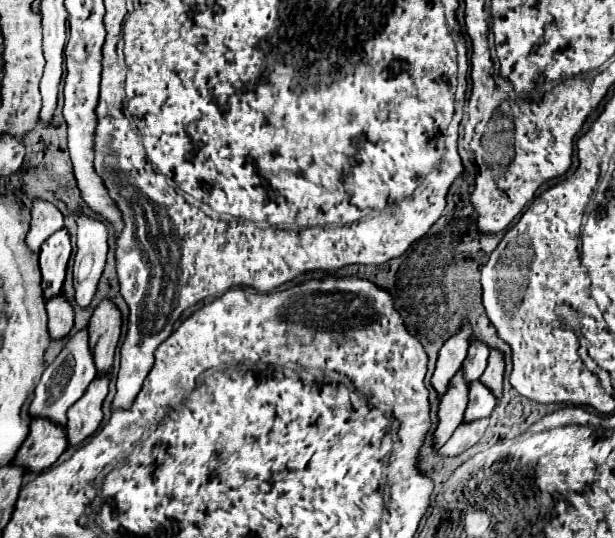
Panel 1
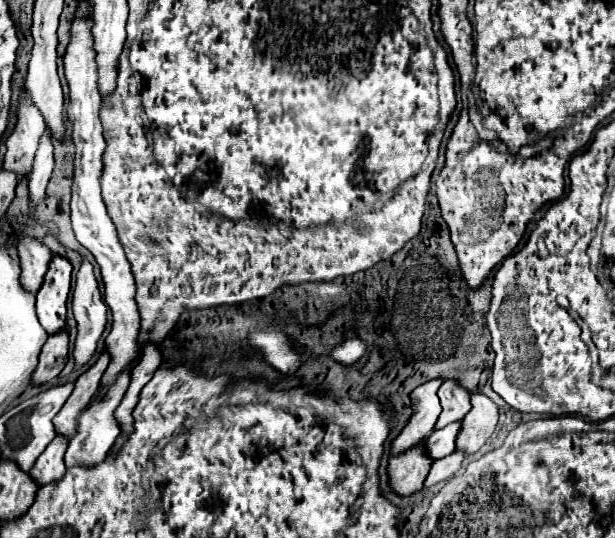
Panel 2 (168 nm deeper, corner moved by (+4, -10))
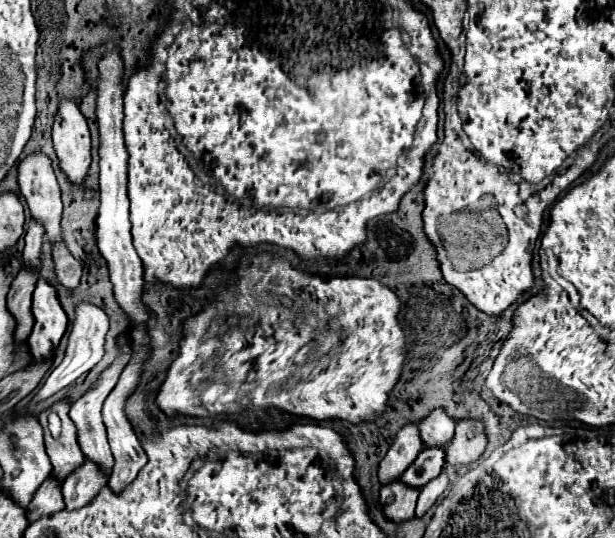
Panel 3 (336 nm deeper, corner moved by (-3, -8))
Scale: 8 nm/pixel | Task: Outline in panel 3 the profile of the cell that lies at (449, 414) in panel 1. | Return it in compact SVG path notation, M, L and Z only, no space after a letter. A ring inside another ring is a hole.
M401 480L383 484L379 492L379 502L383 506L385 516L395 522L413 518L417 498L419 498L419 488L411 488Z

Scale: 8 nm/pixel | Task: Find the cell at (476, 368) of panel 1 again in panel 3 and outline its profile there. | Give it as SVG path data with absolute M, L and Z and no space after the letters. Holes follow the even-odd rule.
M435 408L423 422L421 422L421 440L425 448L433 446L447 446L455 432L455 420L443 412L443 408Z

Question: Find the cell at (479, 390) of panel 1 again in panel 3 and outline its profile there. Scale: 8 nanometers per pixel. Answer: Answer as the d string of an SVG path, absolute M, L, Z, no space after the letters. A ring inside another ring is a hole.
M431 448L431 450L423 450L415 462L403 472L401 480L413 488L421 488L425 486L429 480L437 478L441 474L441 470L445 468L445 448Z

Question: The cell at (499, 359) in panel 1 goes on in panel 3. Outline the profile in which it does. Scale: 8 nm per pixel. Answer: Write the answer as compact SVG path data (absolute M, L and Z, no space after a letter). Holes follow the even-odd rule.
M459 420L457 428L455 428L455 436L451 440L451 444L447 446L447 464L451 466L461 466L461 464L471 464L477 462L481 458L481 454L487 448L487 436L485 436L485 426L479 420ZM471 424L479 424L477 426L477 434L471 438L467 436L467 430L471 428Z

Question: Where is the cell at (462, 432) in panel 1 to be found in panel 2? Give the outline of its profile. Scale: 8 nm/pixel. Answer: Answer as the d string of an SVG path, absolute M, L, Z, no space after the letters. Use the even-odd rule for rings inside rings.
M452 452L450 456L432 462L432 468L430 468L430 474L428 474L424 486L430 488L430 486L434 486L434 484L438 484L438 482L448 480L450 476L454 476L456 470L460 468L462 460L464 460L464 454L462 452Z

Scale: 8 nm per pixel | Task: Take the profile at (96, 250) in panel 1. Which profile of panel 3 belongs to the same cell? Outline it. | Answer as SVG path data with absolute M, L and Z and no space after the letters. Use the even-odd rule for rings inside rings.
M85 300L77 302L75 322L73 322L73 328L71 328L69 346L67 346L67 350L65 350L63 364L55 366L55 368L47 374L47 378L45 378L43 386L39 388L35 400L45 400L45 398L53 396L55 392L59 392L59 390L63 390L65 386L73 384L81 374L89 372L89 370L103 358L103 354L105 354L103 346L105 346L105 334L107 334L107 332L109 332L109 316L105 314L105 310L99 308L99 306L95 306L93 302L85 302Z

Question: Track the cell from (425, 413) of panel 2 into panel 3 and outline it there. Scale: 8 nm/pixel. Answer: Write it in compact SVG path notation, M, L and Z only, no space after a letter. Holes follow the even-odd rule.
M411 422L405 424L397 432L389 452L379 464L379 480L383 484L397 480L421 450L423 450L423 440L419 438L419 424L411 424Z

